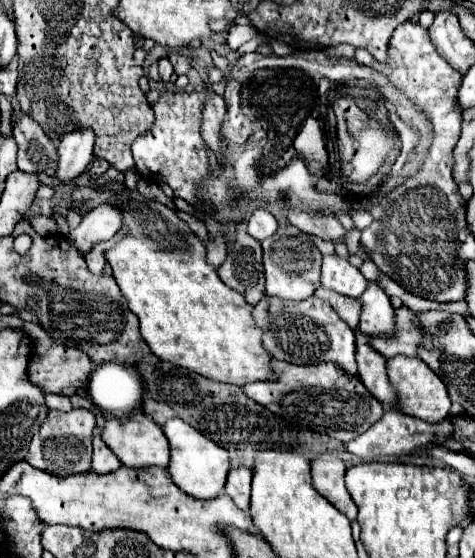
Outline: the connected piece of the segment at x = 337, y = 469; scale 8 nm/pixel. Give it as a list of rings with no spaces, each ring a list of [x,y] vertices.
[[[322,453],[312,461],[310,469],[312,469],[312,487],[322,497],[326,497],[338,511],[342,511],[350,521],[354,521],[358,515],[358,507],[354,505],[344,485],[346,471],[344,463],[336,455]]]

